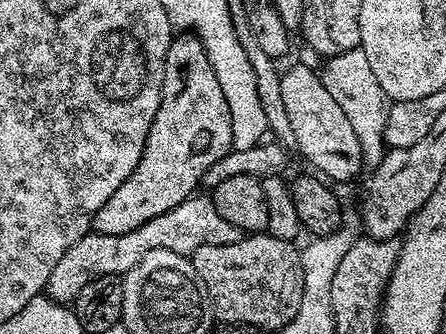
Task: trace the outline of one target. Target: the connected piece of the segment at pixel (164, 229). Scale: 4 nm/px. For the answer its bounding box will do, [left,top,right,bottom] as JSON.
[45,195,241,305]

